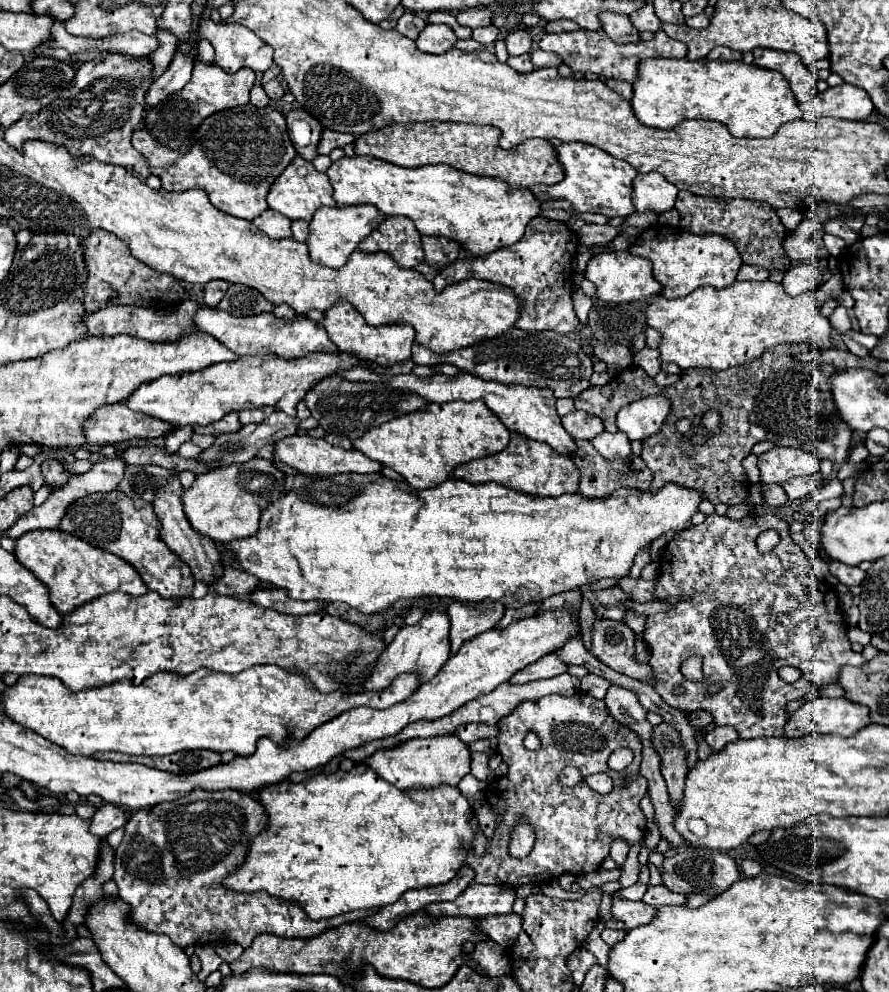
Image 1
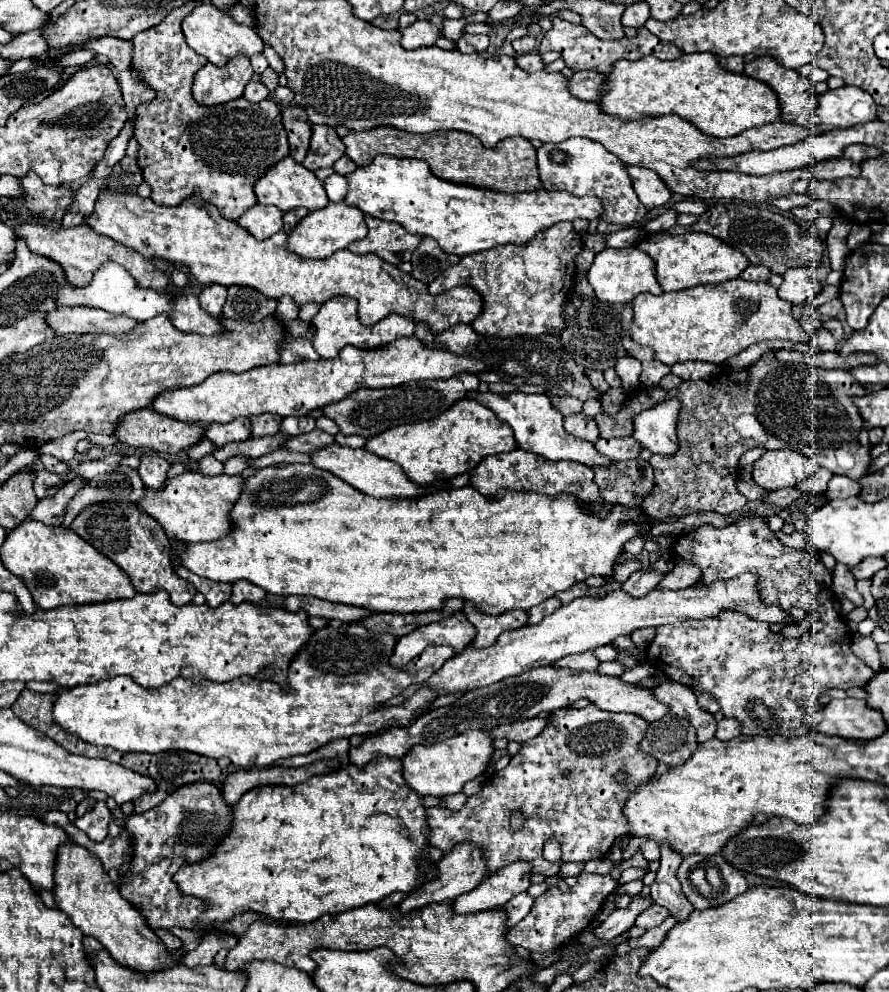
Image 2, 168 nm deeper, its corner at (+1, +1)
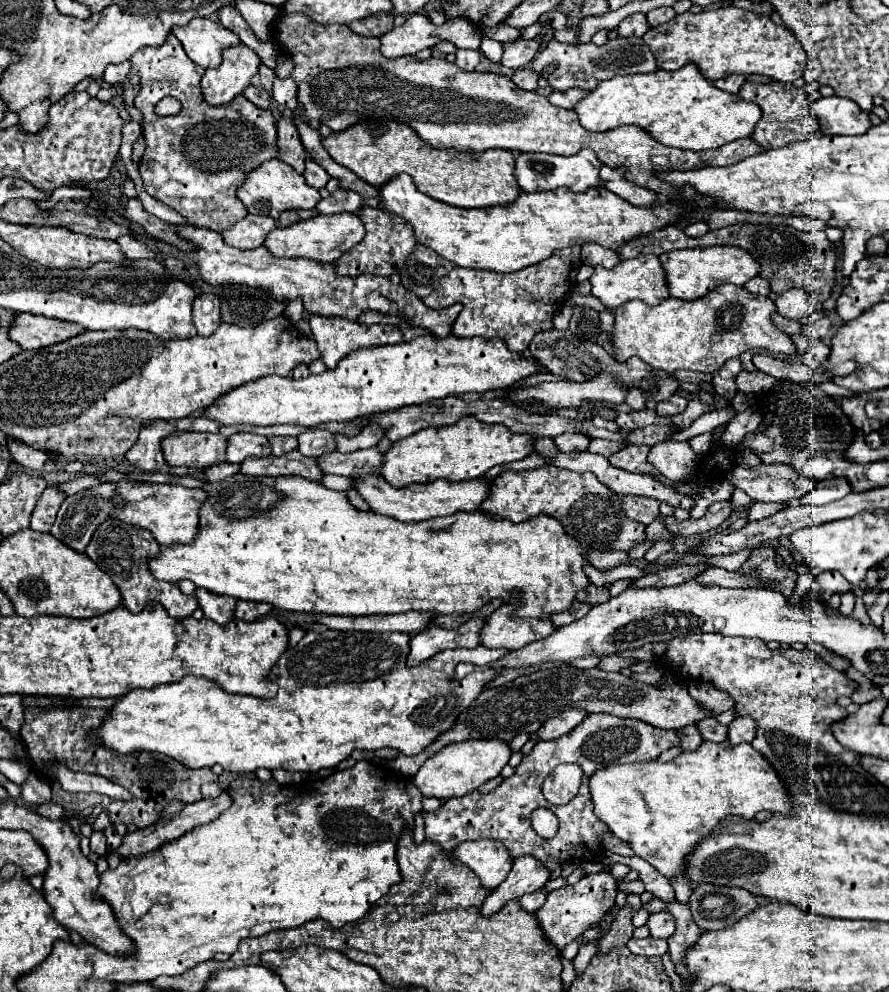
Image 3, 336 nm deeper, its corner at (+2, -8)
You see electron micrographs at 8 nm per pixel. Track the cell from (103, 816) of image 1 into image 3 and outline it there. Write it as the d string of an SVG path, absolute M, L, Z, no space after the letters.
M94 831L90 835L90 849L94 853L98 853L98 855L106 855L108 853L108 849L106 849L106 837L104 837L102 831Z

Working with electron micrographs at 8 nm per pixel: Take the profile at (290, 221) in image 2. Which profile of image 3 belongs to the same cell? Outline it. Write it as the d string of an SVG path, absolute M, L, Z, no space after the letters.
M310 209L310 211L286 211L286 213L280 215L278 225L280 227L290 227L290 225L294 225L298 221L304 221L304 219L310 219L310 217L316 217L316 215L318 215L316 209Z

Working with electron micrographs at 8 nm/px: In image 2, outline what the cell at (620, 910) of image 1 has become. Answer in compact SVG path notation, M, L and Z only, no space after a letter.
M651 904L647 910L643 910L637 920L635 920L635 926L643 926L643 928L655 928L659 926L665 918L669 916L669 912L665 908L661 908L659 904Z

